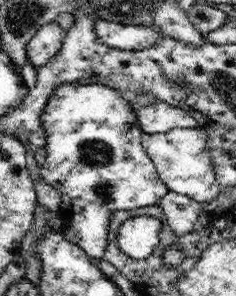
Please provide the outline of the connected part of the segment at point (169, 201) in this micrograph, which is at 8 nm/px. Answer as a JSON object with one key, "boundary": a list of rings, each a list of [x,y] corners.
{"boundary":[[[168,191],[159,199],[157,205],[165,214],[171,230],[178,237],[184,237],[195,231],[195,226],[198,225],[199,213],[205,208],[203,202],[173,191]]]}

